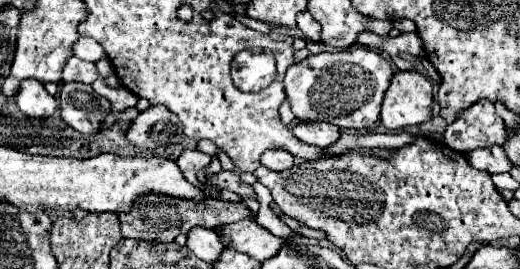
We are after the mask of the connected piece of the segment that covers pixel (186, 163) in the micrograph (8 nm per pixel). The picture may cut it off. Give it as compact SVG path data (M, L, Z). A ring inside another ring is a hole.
M185 151L179 159L177 159L177 165L181 167L181 173L185 175L185 179L189 179L189 183L201 187L201 191L209 193L205 189L205 181L199 181L199 175L209 167L211 163L211 157L201 153L201 151Z

